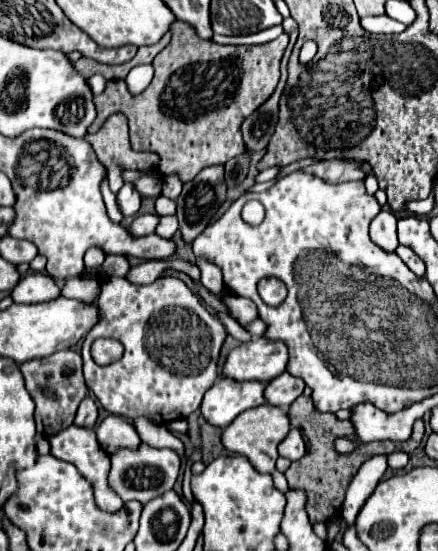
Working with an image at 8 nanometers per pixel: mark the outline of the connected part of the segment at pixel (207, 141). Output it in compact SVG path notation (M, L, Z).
M178 20L172 24L170 44L152 62L154 80L150 82L150 86L140 94L130 94L124 80L109 80L106 90L100 96L94 96L98 116L96 122L88 128L88 132L94 134L102 128L102 124L113 114L111 104L114 104L114 112L122 112L128 118L132 150L160 154L158 170L164 176L178 172L182 182L190 182L202 168L226 164L228 160L246 152L240 126L244 118L250 116L260 104L264 104L276 90L276 84L280 80L280 60L284 56L286 46L286 32L264 46L222 46L212 40L202 40L190 24Z

